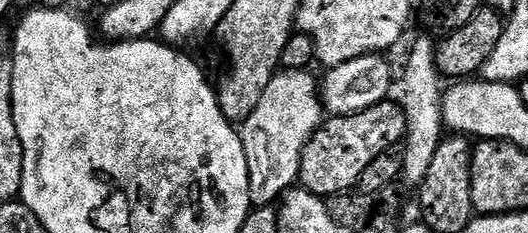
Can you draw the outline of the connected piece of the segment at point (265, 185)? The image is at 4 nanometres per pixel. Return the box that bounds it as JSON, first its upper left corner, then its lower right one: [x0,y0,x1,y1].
[241,69,325,207]

